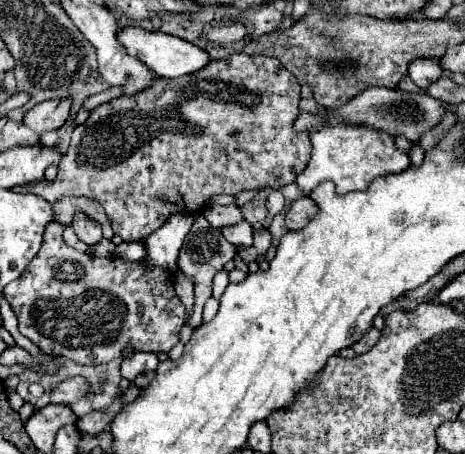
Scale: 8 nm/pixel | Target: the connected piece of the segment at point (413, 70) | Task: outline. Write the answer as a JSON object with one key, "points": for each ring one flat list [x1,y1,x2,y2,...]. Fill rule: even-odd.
{"points":[[416,58,412,60,412,64,408,66,408,76,420,86,426,88,430,82,434,82,436,78,440,78,442,68,436,60,432,58]]}

